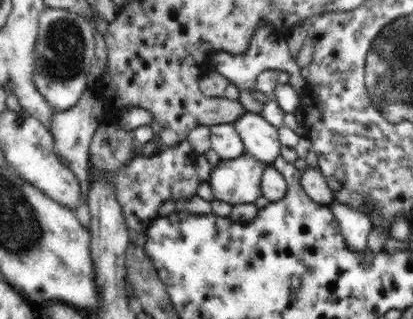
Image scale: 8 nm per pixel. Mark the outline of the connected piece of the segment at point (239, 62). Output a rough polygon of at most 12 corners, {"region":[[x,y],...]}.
{"region":[[260,25],[245,55],[210,55],[216,71],[255,91],[267,70],[286,72],[297,92],[305,86],[285,35]]}

